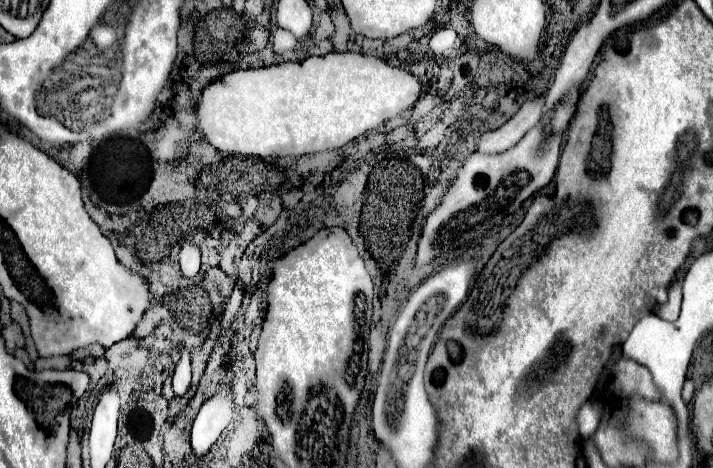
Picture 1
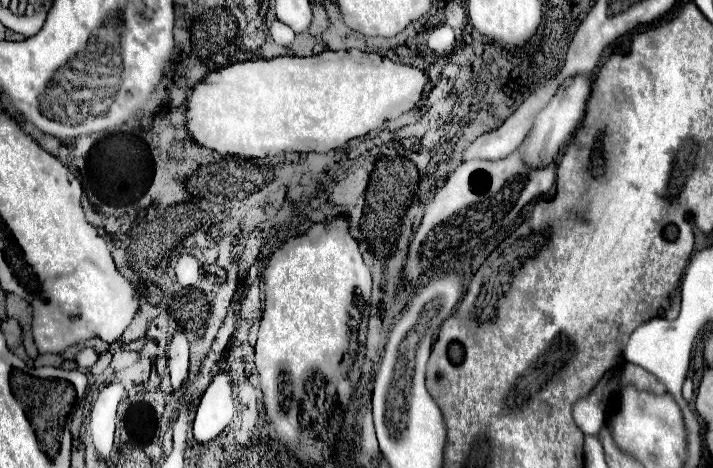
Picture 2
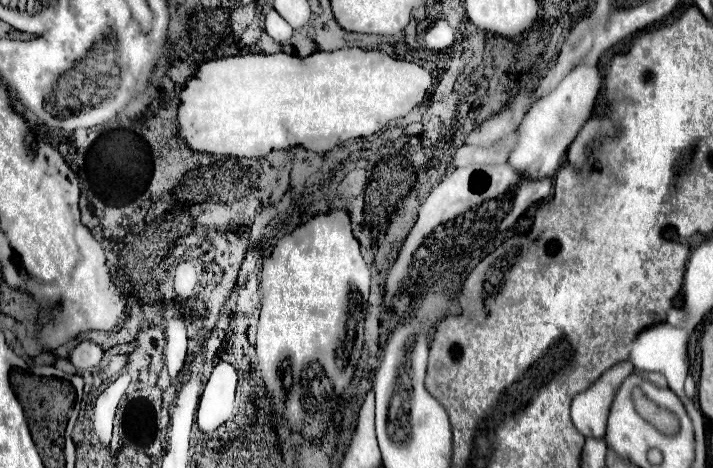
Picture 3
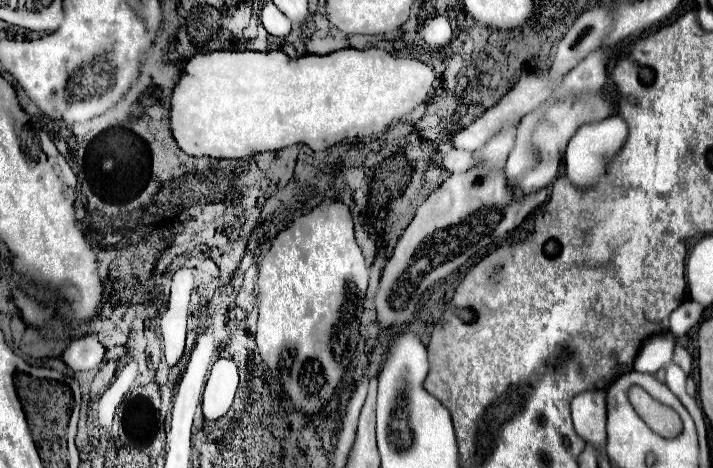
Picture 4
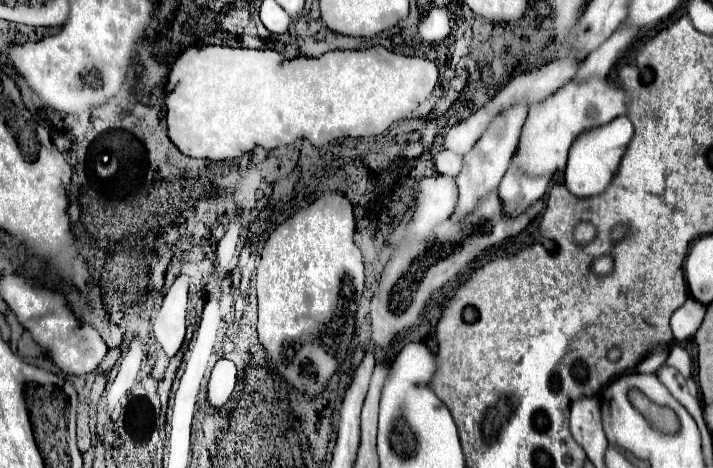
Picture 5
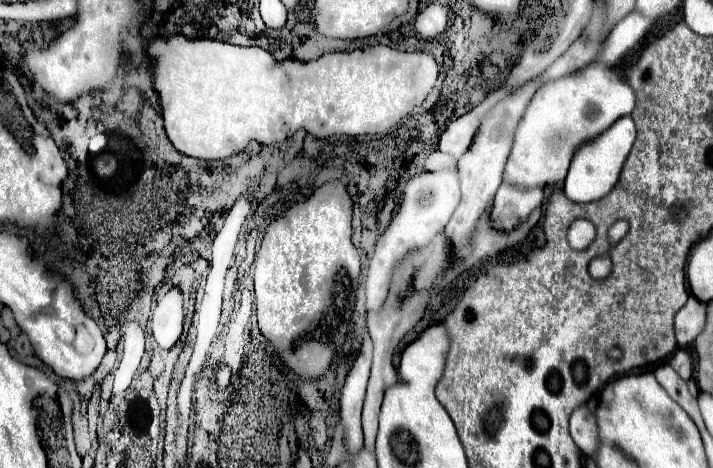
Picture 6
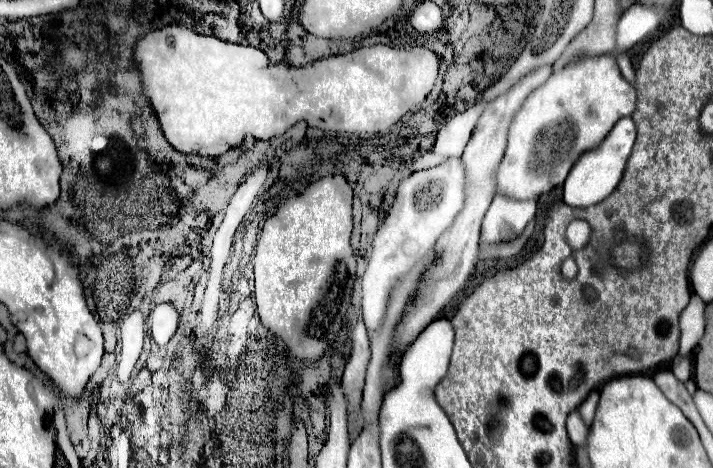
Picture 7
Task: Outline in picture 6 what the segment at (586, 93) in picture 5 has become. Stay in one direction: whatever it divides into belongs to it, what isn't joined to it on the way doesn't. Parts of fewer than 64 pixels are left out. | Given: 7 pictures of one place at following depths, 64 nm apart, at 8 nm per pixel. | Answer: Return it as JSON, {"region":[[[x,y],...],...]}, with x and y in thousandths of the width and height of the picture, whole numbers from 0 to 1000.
{"region":[[[822,141],[819,150],[811,150],[799,162],[791,162],[785,171],[777,171],[777,175],[755,188],[755,197],[746,205],[746,214],[727,265],[718,329],[710,350],[707,385],[727,393],[727,397],[755,397],[755,393],[774,397],[774,393],[788,389],[794,380],[805,321],[813,308],[819,308],[819,303],[830,299],[833,291],[839,291],[842,282],[847,282],[853,274],[853,265],[864,261],[870,248],[881,248],[889,235],[889,218],[892,218],[889,197],[875,175],[870,150],[850,145],[850,141]]]}

